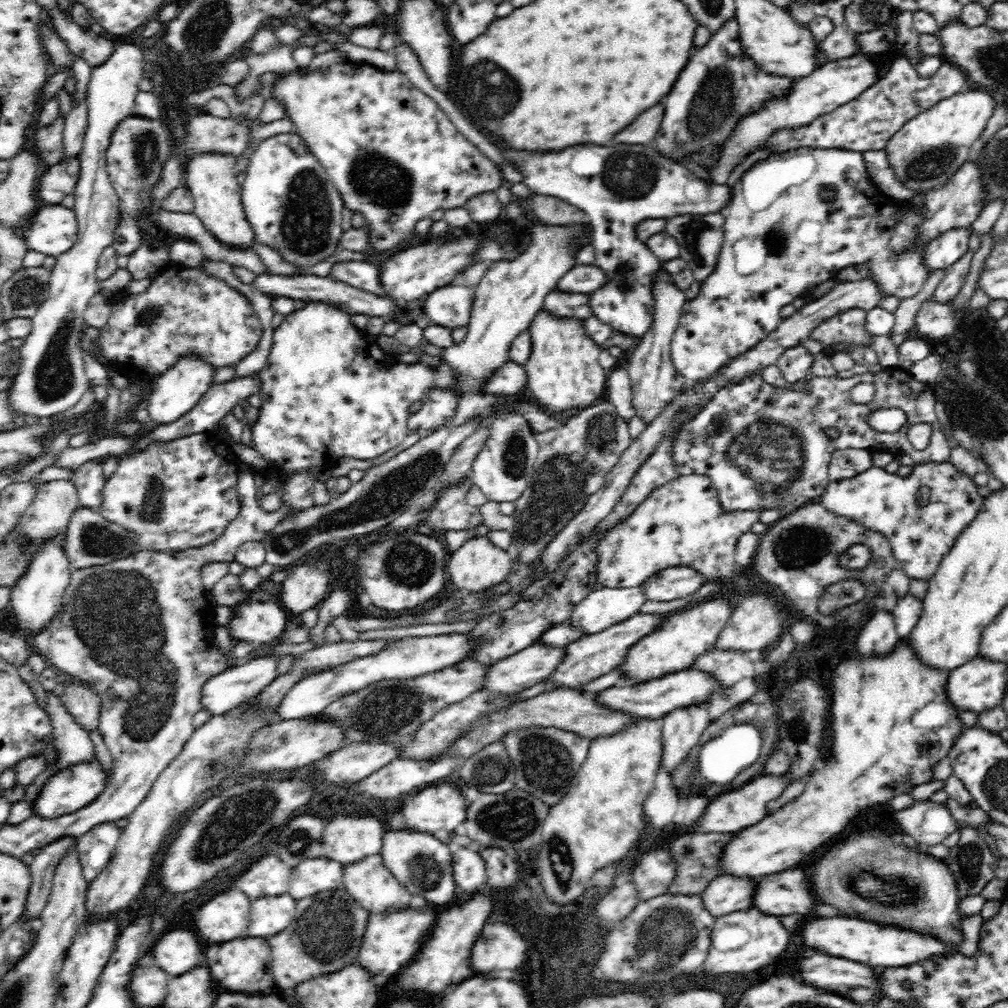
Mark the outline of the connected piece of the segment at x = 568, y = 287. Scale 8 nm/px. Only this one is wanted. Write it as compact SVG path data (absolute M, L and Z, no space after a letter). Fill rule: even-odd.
M578 265L569 270L558 282L557 288L564 292L593 293L609 283L611 278L601 269L592 265Z

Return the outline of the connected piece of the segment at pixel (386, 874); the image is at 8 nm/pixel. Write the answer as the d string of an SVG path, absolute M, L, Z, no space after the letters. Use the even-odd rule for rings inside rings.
M381 855L366 857L354 864L344 865L344 889L350 894L358 905L368 910L371 914L386 914L410 907L414 900L411 895L382 863Z

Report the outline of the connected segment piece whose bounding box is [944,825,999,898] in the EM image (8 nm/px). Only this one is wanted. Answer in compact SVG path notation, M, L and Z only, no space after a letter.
M970 826L957 828L959 840L944 860L954 873L961 897L981 894L982 889L994 878L999 860L992 853L984 837L972 833Z

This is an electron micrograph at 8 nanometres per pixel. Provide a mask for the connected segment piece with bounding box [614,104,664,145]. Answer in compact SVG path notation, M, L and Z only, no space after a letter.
M656 104L650 110L642 112L626 130L616 134L614 140L624 144L646 145L646 142L650 142L661 129L662 118L664 118L664 106Z

